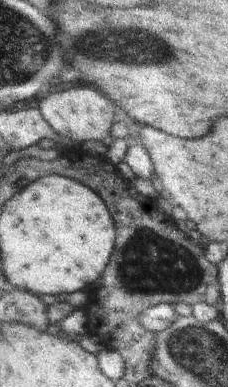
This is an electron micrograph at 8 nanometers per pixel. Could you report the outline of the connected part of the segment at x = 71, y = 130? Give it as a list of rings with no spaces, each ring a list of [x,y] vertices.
[[[81,85],[81,87],[51,93],[39,103],[39,111],[45,122],[58,135],[78,143],[88,140],[101,141],[112,129],[114,119],[118,115],[115,104],[94,85]]]

